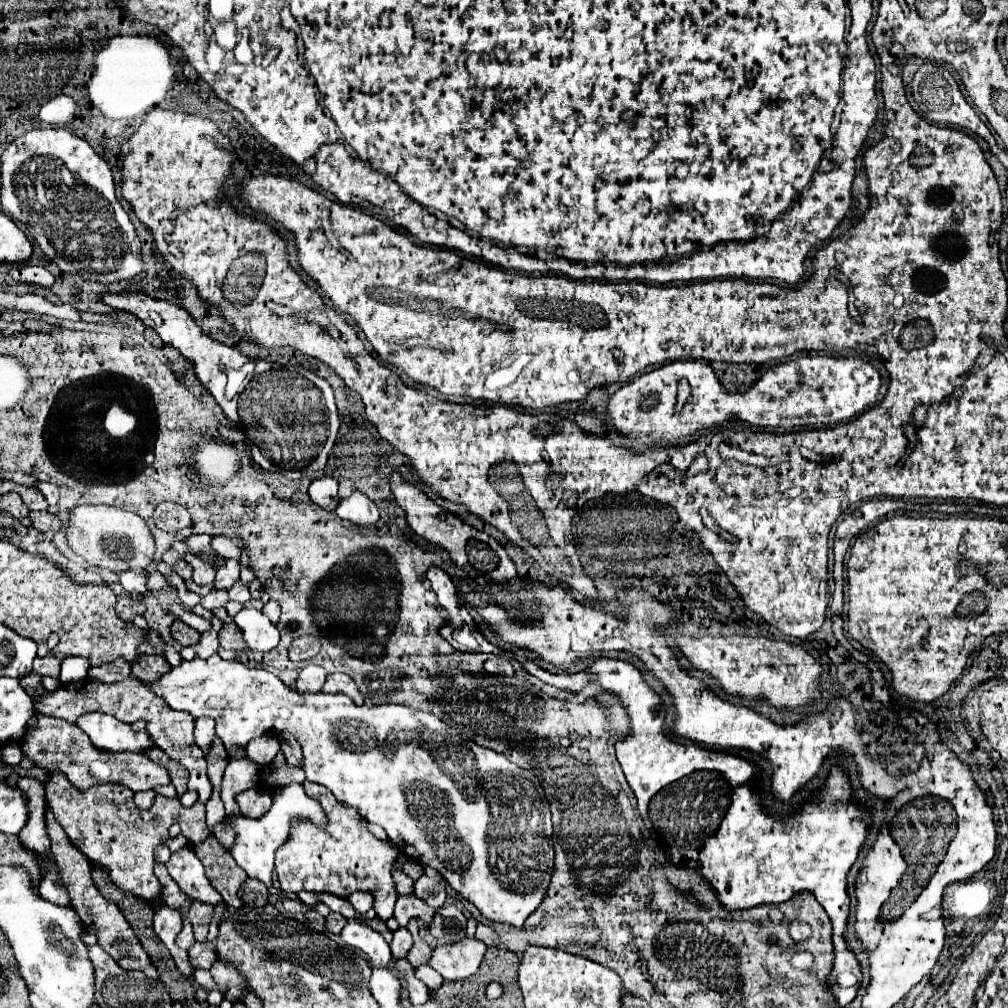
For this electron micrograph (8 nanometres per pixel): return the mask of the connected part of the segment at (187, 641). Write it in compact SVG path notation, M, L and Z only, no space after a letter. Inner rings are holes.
M174 620L174 624L170 626L170 634L176 642L180 642L182 646L194 646L200 640L200 632L196 632L194 628L186 626L180 620Z

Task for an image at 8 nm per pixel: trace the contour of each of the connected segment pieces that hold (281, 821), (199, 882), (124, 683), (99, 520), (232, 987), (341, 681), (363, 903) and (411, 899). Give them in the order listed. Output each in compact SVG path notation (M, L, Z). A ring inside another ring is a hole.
M274 764L270 766L256 766L258 774L260 774L260 782L270 790L272 794L272 806L268 810L268 814L264 814L262 818L246 818L246 816L238 816L238 818L226 818L224 822L234 830L234 844L228 850L230 856L238 862L240 868L244 868L248 872L250 878L258 878L260 882L264 882L266 886L272 884L272 870L274 870L274 854L276 850L288 840L288 834L292 830L292 820L294 818L306 818L310 820L314 826L326 828L328 826L328 816L324 814L324 808L320 806L320 802L316 802L314 798L308 798L304 792L304 786L298 782L288 782L288 784L268 784L266 778L270 774L274 774Z
M184 846L174 852L166 862L166 868L172 880L180 886L186 896L208 902L212 906L222 902L222 896L210 886L208 878L204 876L204 866L190 846Z
M126 676L124 680L114 682L114 684L96 682L92 678L82 678L82 680L76 680L76 682L64 682L64 684L60 684L58 690L44 692L44 694L36 696L32 704L34 704L36 712L42 712L42 714L48 714L48 716L54 716L54 718L62 718L62 720L68 720L68 722L76 722L76 718L80 718L86 712L112 714L114 718L128 722L128 724L144 718L148 722L146 730L154 738L156 746L160 750L164 750L172 760L176 760L178 764L182 764L190 772L188 790L196 790L198 796L200 796L198 800L202 804L206 804L206 800L212 796L212 784L210 784L208 774L206 774L204 752L194 742L194 722L196 722L196 718L192 718L192 714L188 714L188 712L172 710L162 698L152 694L152 690L148 690L148 686L144 682L140 682L136 676Z
M76 506L68 518L66 540L70 550L76 556L82 556L90 566L108 568L112 572L144 570L154 560L154 538L146 522L132 512L114 506Z
M216 960L216 964L212 966L210 974L212 974L212 978L216 980L216 984L220 986L220 992L222 992L228 1000L238 1000L238 996L248 990L246 978L240 976L240 974L236 972L236 968L230 966L230 964L224 966L224 962Z
M328 674L326 684L322 686L322 692L330 692L330 694L346 694L352 698L352 702L356 702L358 706L364 702L364 696L360 694L360 690L356 688L354 680L346 674Z
M366 892L350 894L348 900L350 900L350 904L354 906L354 910L356 910L358 914L364 914L364 912L368 912L368 910L372 908L372 896L368 896Z
M404 894L396 900L396 910L394 918L398 920L400 926L406 926L410 918L420 918L425 926L428 926L434 917L436 910L430 908L424 900L416 898L416 894Z

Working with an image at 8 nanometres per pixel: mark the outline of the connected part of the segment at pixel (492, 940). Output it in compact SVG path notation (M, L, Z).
M478 924L476 936L478 936L482 942L486 942L486 944L496 944L496 942L498 942L498 934L496 934L490 926L484 926L484 924Z

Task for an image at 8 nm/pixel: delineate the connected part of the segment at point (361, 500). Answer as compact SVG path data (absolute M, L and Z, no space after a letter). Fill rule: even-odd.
M352 492L350 498L340 500L340 504L336 508L336 514L342 520L350 520L352 524L356 524L360 528L370 528L380 518L380 512L378 512L376 504L360 492Z

